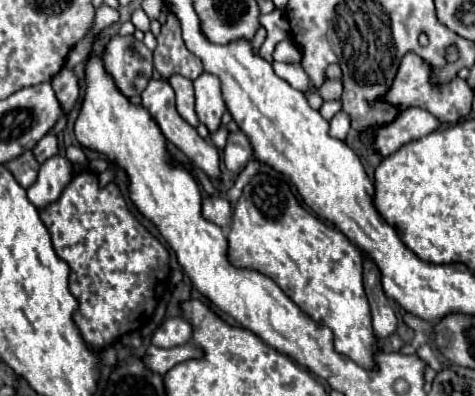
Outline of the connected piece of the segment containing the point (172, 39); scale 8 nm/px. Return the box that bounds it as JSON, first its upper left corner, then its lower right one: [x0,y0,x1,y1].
[154,16,204,80]

